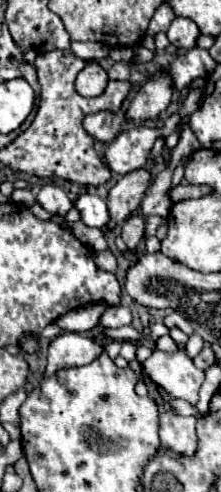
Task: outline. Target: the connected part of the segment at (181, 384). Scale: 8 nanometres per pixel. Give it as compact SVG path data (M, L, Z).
M153 351L153 355L143 363L143 373L149 375L153 383L165 387L173 397L197 405L205 373L197 369L183 351Z

